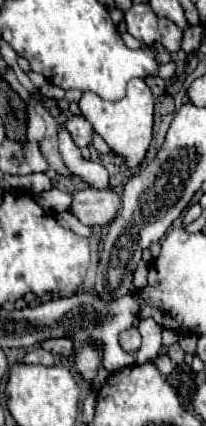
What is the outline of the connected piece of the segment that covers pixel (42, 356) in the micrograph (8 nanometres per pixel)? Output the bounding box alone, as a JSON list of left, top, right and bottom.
[23,347,53,367]

